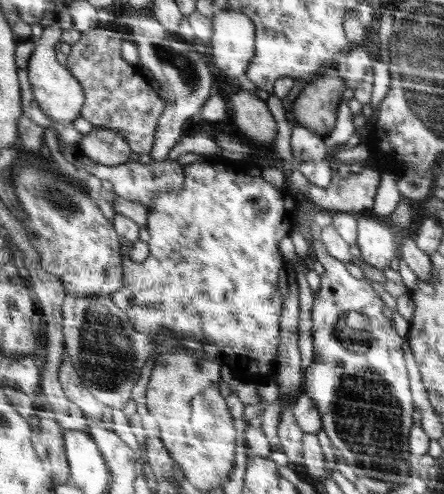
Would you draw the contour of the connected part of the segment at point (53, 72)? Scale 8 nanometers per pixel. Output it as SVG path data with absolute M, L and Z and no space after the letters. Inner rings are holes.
M57 21L45 27L41 39L37 40L38 46L32 57L29 72L30 81L41 108L57 122L75 123L77 119L82 117L88 102L88 93L85 92L85 87L81 81L73 75L72 68L59 63L59 59L57 59L58 46L62 43L65 30Z

